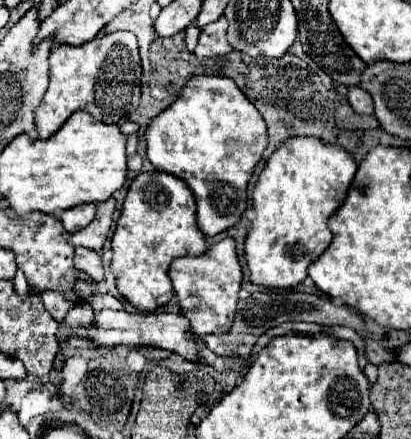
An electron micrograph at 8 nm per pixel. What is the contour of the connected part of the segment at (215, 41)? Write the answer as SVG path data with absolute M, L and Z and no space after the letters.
M224 16L220 20L204 26L194 54L198 58L216 58L216 56L228 54L232 50L232 46L226 40L226 28L228 28L228 22L224 20Z

